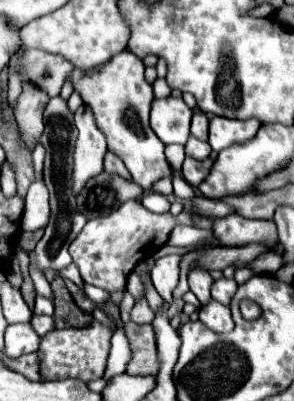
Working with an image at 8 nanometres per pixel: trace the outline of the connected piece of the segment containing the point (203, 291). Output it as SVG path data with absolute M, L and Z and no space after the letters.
M194 269L194 271L190 273L188 281L190 281L190 291L198 297L200 305L202 305L202 307L208 305L208 301L210 301L210 285L212 285L212 281L214 281L214 279L210 277L210 273L204 271L204 269Z

